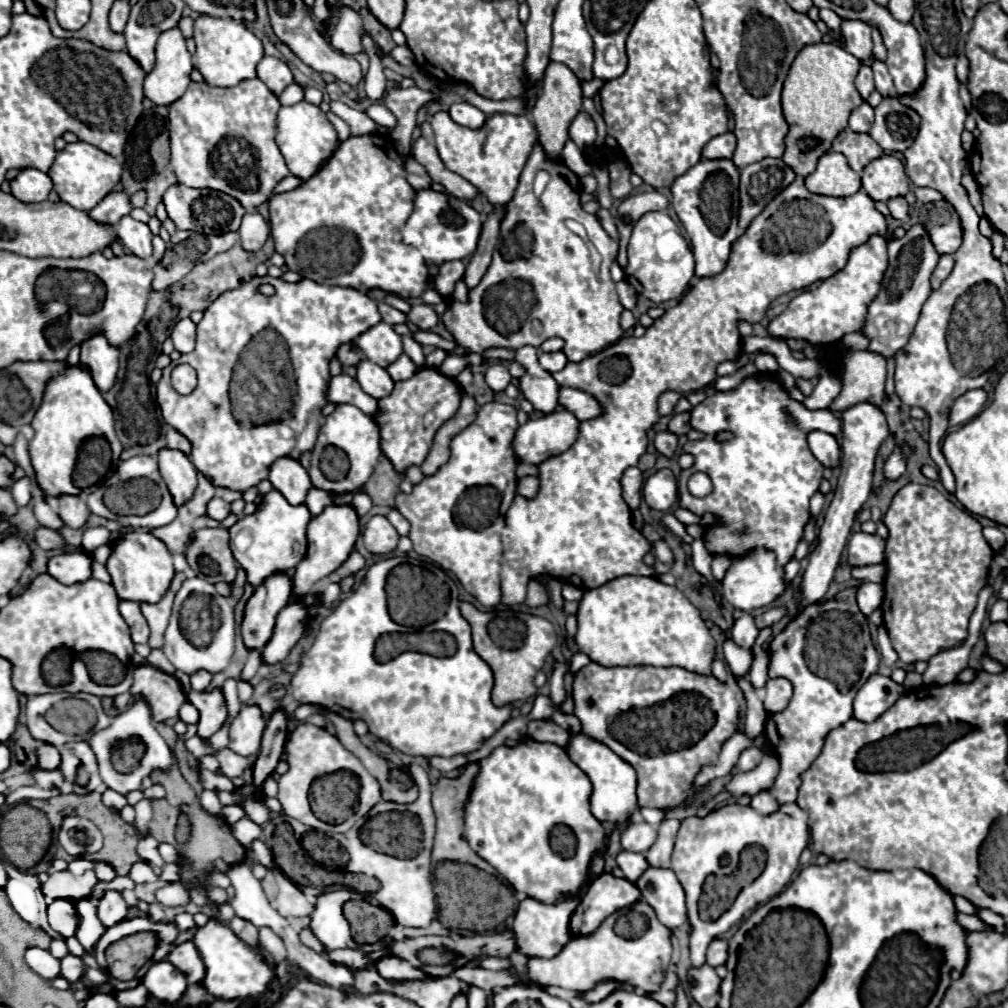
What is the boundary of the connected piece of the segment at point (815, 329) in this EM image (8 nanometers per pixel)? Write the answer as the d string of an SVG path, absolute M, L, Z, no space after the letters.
M871 236L863 246L857 246L845 268L823 280L817 288L797 294L787 310L769 324L769 332L779 338L801 338L815 346L835 348L845 334L859 332L867 320L867 308L881 288L887 270L887 238Z

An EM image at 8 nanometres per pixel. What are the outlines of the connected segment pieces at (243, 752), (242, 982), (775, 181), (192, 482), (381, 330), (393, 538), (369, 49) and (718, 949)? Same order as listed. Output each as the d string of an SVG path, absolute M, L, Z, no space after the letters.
M241 706L229 728L229 748L239 756L253 756L259 752L265 720L257 706Z
M211 918L205 926L197 928L195 938L193 944L197 946L197 952L205 964L203 986L215 998L249 1000L255 998L255 982L269 982L269 966L265 958L259 952L255 952L251 946L247 946L241 938L237 938L229 926Z
M763 158L741 170L739 178L739 228L745 230L755 216L795 180L795 172L781 158Z
M163 448L157 456L163 480L173 496L175 506L183 506L193 498L197 488L197 470L183 452Z
M379 322L377 326L363 332L355 344L363 350L363 354L373 360L375 364L381 364L381 368L387 368L403 354L401 336L385 322Z
M373 516L365 526L363 542L371 554L389 554L397 548L399 534L385 516Z
M365 36L363 40L363 46L365 46L365 52L367 56L371 58L371 66L365 74L365 92L369 94L369 98L373 100L381 100L387 92L387 78L383 74L383 64L381 64L381 58L375 54L375 46L373 46L373 40L369 36Z
M715 938L707 948L707 964L719 966L719 964L725 964L725 960L727 960L727 942L721 938Z

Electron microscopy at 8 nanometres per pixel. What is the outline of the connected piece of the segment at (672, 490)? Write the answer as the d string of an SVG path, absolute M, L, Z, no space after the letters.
M671 470L653 472L643 484L643 500L653 510L669 510L677 500L677 480Z

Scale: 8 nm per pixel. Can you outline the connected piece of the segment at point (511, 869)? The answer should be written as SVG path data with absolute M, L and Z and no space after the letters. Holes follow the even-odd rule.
M523 738L515 748L499 746L491 756L479 762L481 772L475 780L471 796L465 804L465 838L469 846L489 862L517 892L535 898L543 904L557 904L567 896L579 896L591 882L591 862L599 852L609 846L609 836L603 824L589 810L591 782L577 768L567 752L555 744L539 744L535 740ZM557 824L565 824L575 834L575 852L569 858L561 858L553 852L549 844L551 830Z

